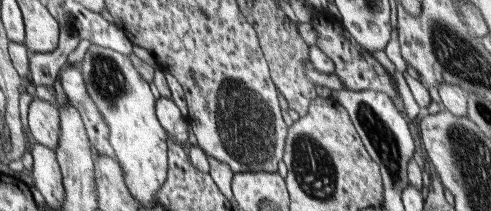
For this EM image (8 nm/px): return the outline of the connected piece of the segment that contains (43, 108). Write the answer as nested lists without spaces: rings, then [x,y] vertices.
[[[34,96],[28,104],[28,128],[38,144],[44,144],[54,150],[60,136],[58,108]]]

